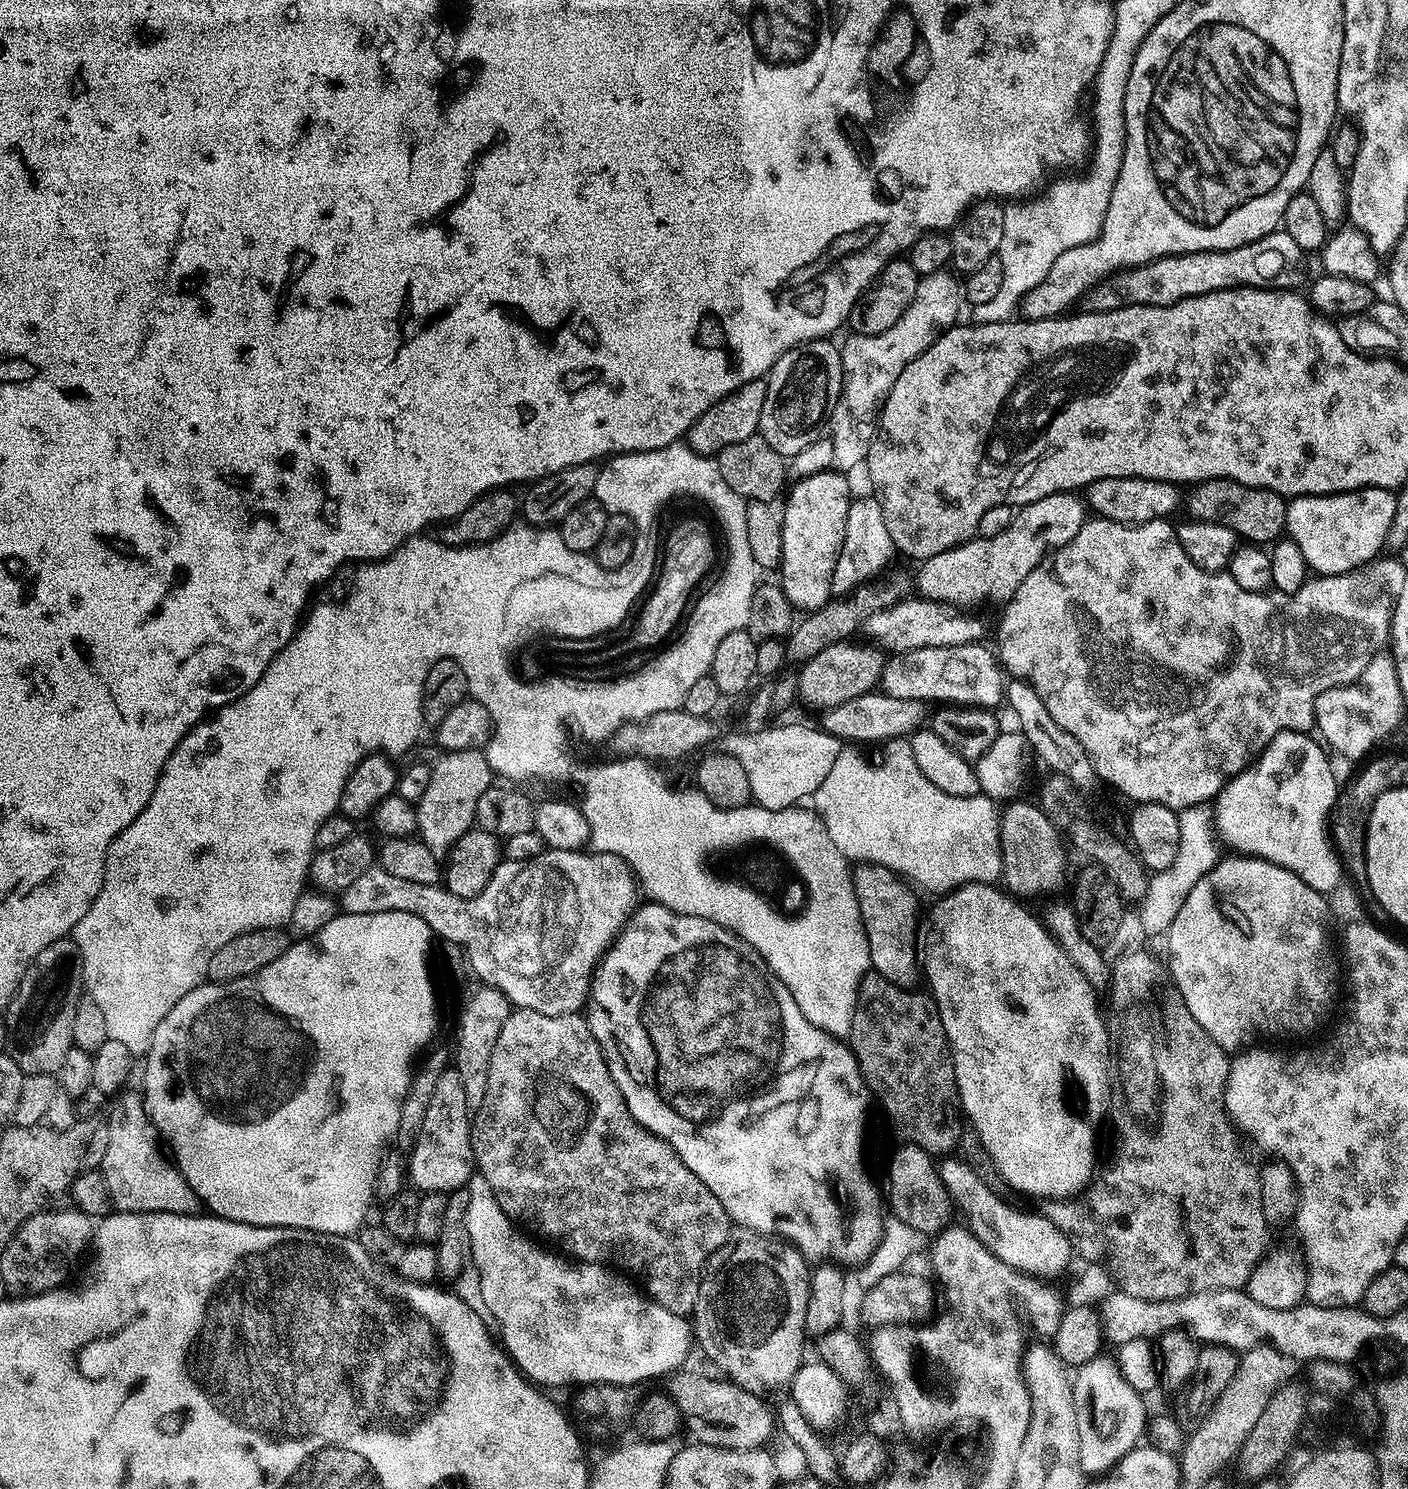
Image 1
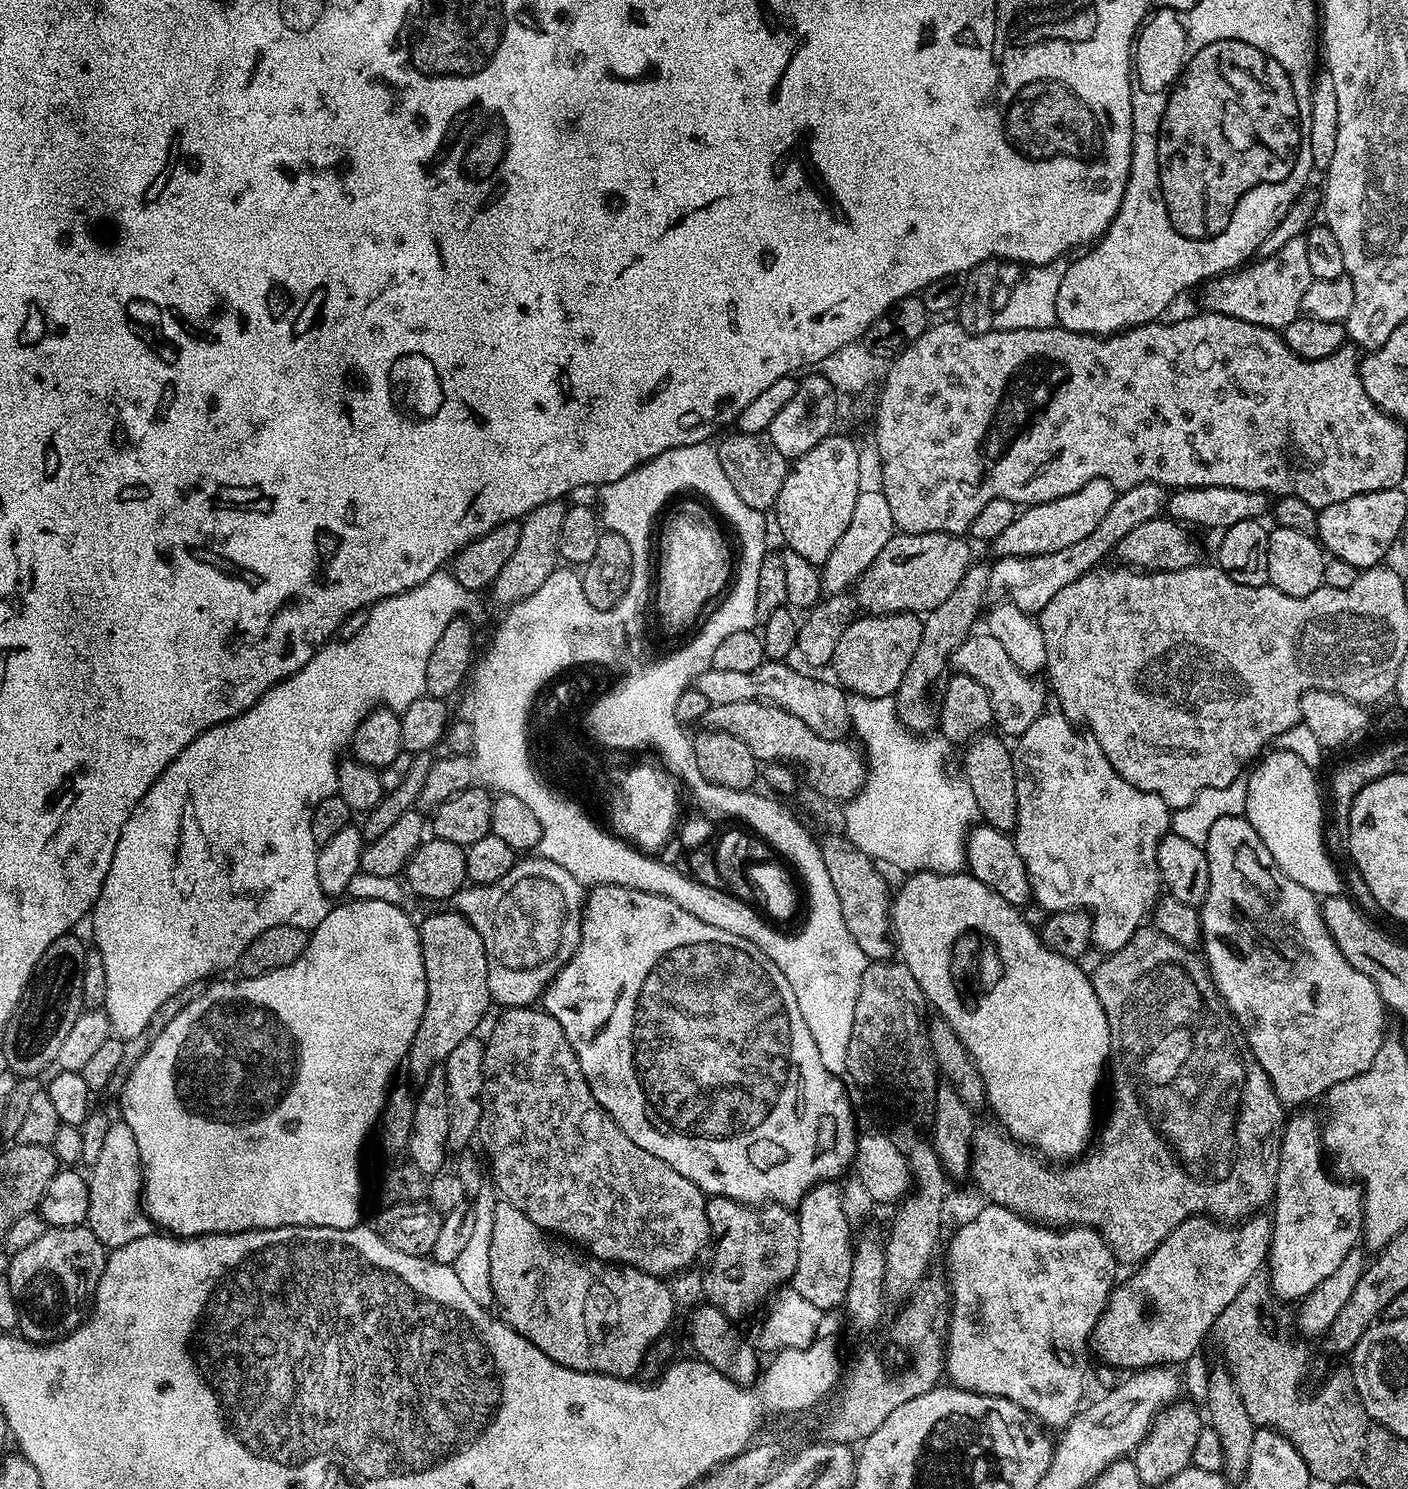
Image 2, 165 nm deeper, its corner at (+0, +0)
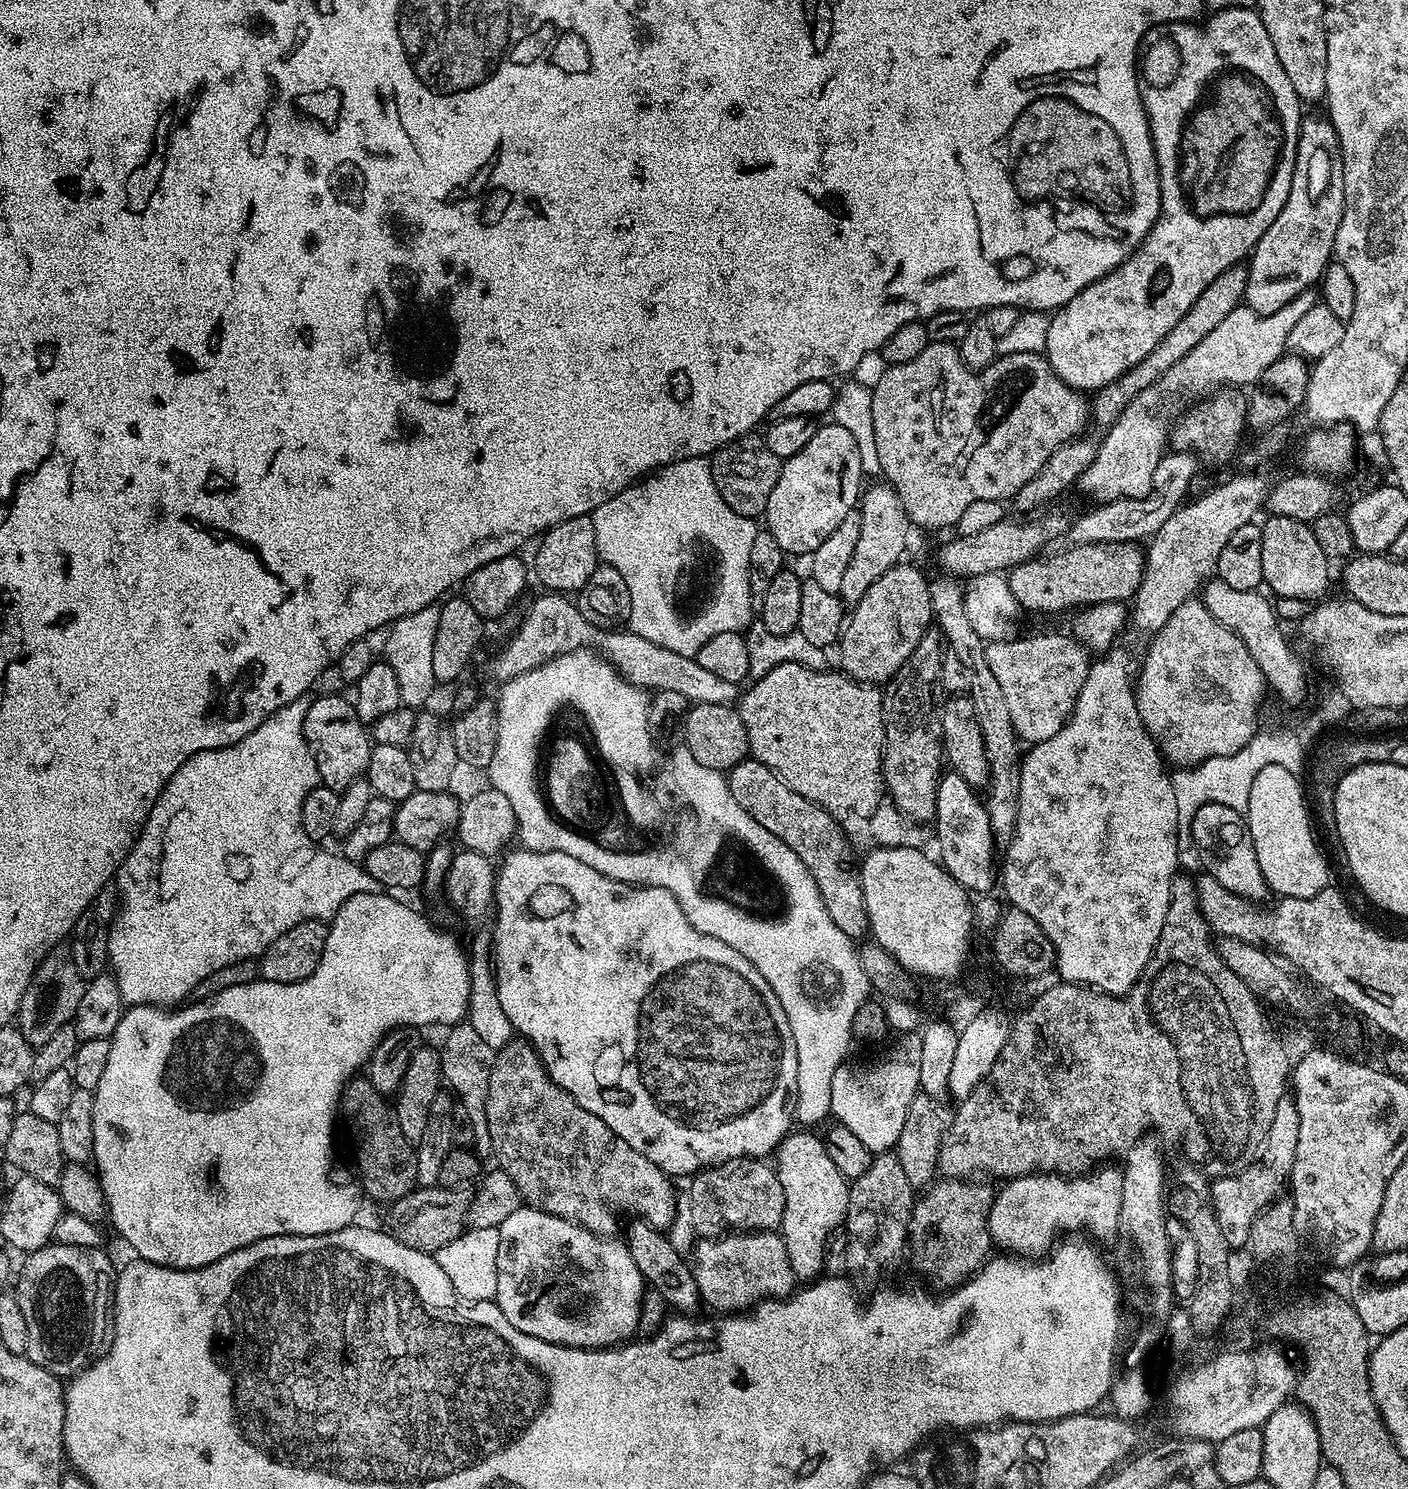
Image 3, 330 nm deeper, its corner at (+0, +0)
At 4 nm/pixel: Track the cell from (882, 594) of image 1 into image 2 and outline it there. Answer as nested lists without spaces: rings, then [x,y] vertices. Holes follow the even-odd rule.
[[[900,532],[882,546],[878,558],[870,562],[870,566],[860,575],[860,579],[854,585],[855,607],[861,613],[869,616],[885,616],[895,612],[915,612],[917,614],[927,614],[942,602],[950,598],[955,587],[962,582],[966,574],[970,561],[973,559],[972,552],[968,549],[969,541],[960,536],[952,536],[948,532],[923,532],[914,534],[913,532]]]

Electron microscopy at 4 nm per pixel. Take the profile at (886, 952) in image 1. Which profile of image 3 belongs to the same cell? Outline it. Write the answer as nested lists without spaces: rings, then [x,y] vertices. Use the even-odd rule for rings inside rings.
[[[749,758],[738,762],[738,766],[727,773],[726,779],[730,794],[734,794],[738,806],[742,806],[742,810],[746,810],[746,814],[750,814],[754,822],[766,826],[766,830],[770,830],[774,838],[786,842],[786,846],[790,846],[790,850],[794,850],[794,854],[802,858],[806,870],[810,870],[822,894],[822,902],[826,902],[830,918],[834,918],[834,926],[838,926],[838,930],[842,930],[842,934],[846,934],[854,942],[867,937],[868,915],[866,898],[862,898],[858,856],[852,853],[852,844],[840,829],[843,828],[841,821],[835,820],[814,802],[802,798],[802,794],[790,790],[784,780],[757,760]]]

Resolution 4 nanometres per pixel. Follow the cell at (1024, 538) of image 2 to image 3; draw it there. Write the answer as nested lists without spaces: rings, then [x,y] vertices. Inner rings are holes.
[[[1309,290],[1298,294],[1294,302],[1286,302],[1282,310],[1274,310],[1269,316],[1258,314],[1247,306],[1230,311],[1220,326],[1211,330],[1202,342],[1122,410],[1121,416],[1103,437],[1105,440],[1099,441],[1097,456],[1081,474],[1078,488],[1096,500],[1092,502],[1142,498],[1150,490],[1150,482],[1154,482],[1158,462],[1169,451],[1173,423],[1186,406],[1219,392],[1221,388],[1255,385],[1262,370],[1274,366],[1276,359],[1285,355],[1290,330],[1294,330],[1298,318],[1317,302],[1317,293]]]

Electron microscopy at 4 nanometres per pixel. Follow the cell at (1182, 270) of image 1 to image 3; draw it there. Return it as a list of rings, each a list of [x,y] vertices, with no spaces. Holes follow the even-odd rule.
[[[1320,116],[1301,119],[1294,178],[1286,206],[1282,206],[1282,214],[1270,222],[1270,230],[1262,234],[1246,264],[1246,304],[1263,316],[1282,310],[1286,302],[1294,302],[1298,294],[1319,285],[1334,256],[1338,226],[1344,213],[1344,163],[1332,121]]]

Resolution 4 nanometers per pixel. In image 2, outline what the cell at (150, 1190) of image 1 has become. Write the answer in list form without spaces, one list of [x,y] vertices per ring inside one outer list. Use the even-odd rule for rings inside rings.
[[[112,1122],[103,1139],[102,1151],[98,1162],[90,1167],[87,1177],[90,1190],[90,1210],[87,1227],[102,1242],[105,1249],[112,1250],[117,1245],[135,1240],[141,1235],[139,1216],[142,1216],[142,1193],[144,1191],[144,1170],[140,1167],[140,1151],[138,1142],[134,1142],[134,1134],[130,1126],[123,1122]]]

